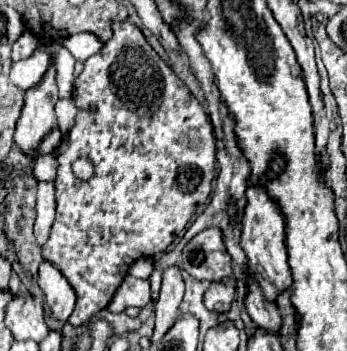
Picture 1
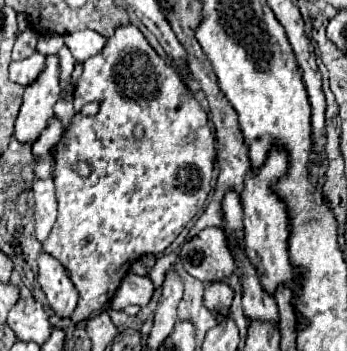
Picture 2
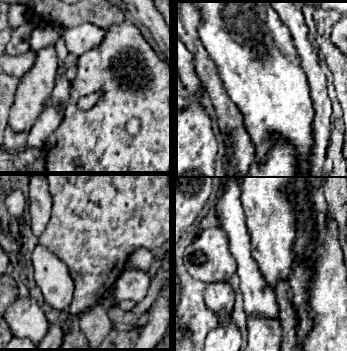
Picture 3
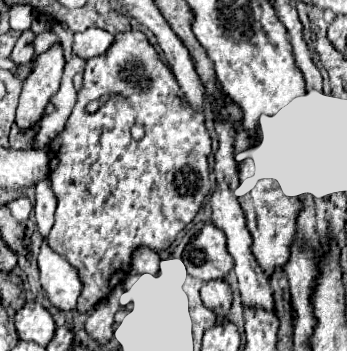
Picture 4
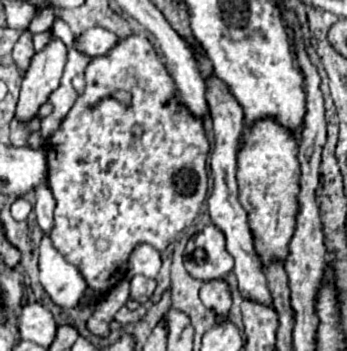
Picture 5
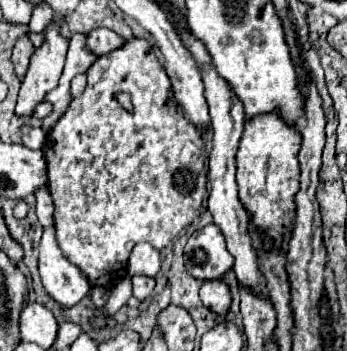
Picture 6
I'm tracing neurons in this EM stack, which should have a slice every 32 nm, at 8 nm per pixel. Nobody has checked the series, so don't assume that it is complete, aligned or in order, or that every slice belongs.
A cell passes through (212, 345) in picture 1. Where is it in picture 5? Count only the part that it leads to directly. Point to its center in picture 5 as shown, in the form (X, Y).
(223, 344)

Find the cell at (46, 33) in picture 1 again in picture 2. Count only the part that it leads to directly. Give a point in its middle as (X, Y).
(46, 7)

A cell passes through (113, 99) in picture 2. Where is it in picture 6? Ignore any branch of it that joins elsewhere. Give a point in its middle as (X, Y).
(118, 176)

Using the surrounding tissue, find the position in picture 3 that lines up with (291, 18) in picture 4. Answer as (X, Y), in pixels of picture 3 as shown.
(295, 21)

